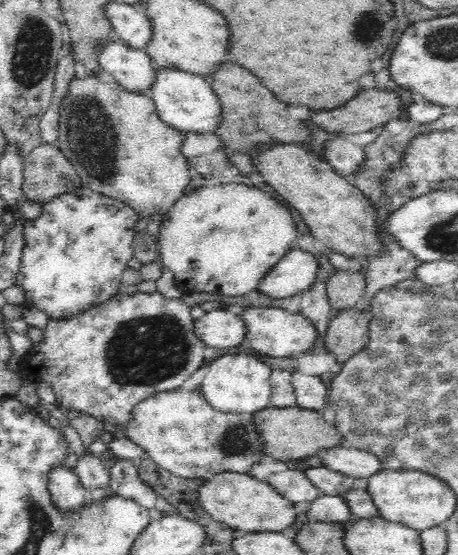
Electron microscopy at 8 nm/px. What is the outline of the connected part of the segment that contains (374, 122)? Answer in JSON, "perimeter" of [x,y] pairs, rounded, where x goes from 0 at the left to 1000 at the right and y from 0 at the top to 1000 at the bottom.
{"perimeter":[[[817,155],[788,164],[779,171],[779,178],[766,178],[753,193],[740,193],[740,196],[727,196],[727,200],[683,204],[679,214],[683,214],[688,225],[701,225],[718,245],[762,245],[769,240],[797,240],[819,231],[832,232],[854,214],[871,214],[873,207],[882,204],[882,195],[878,178],[865,164],[823,160]]]}

